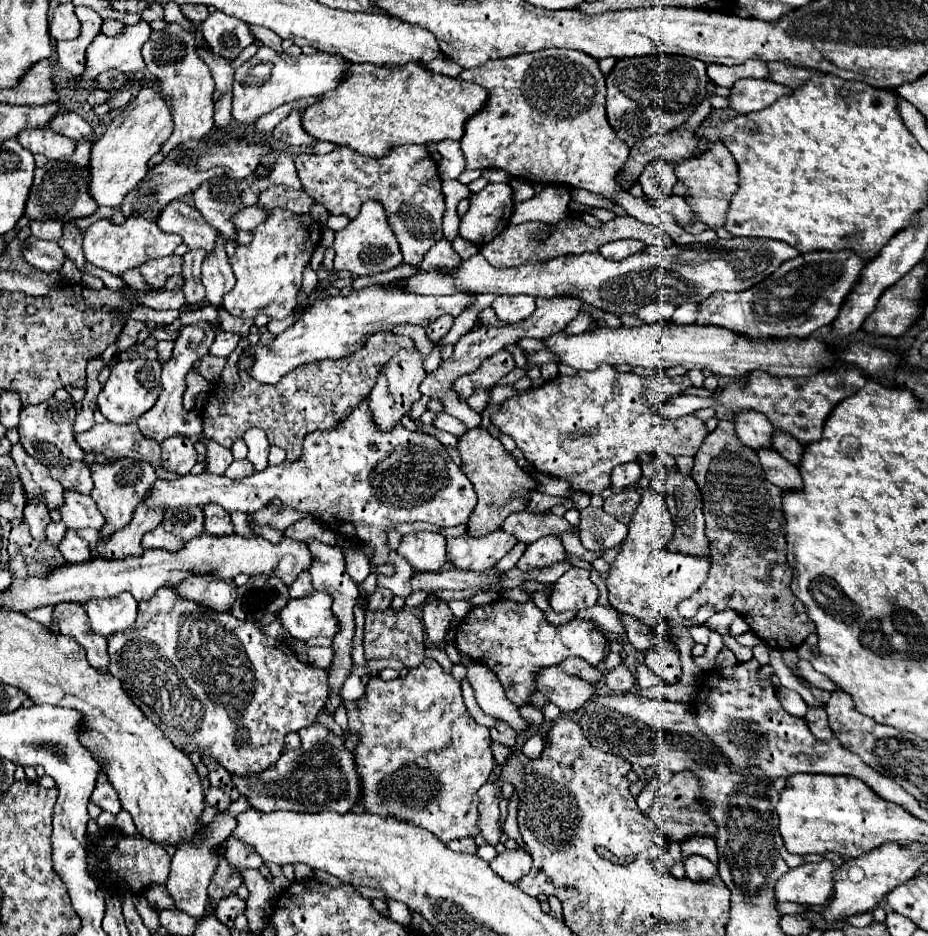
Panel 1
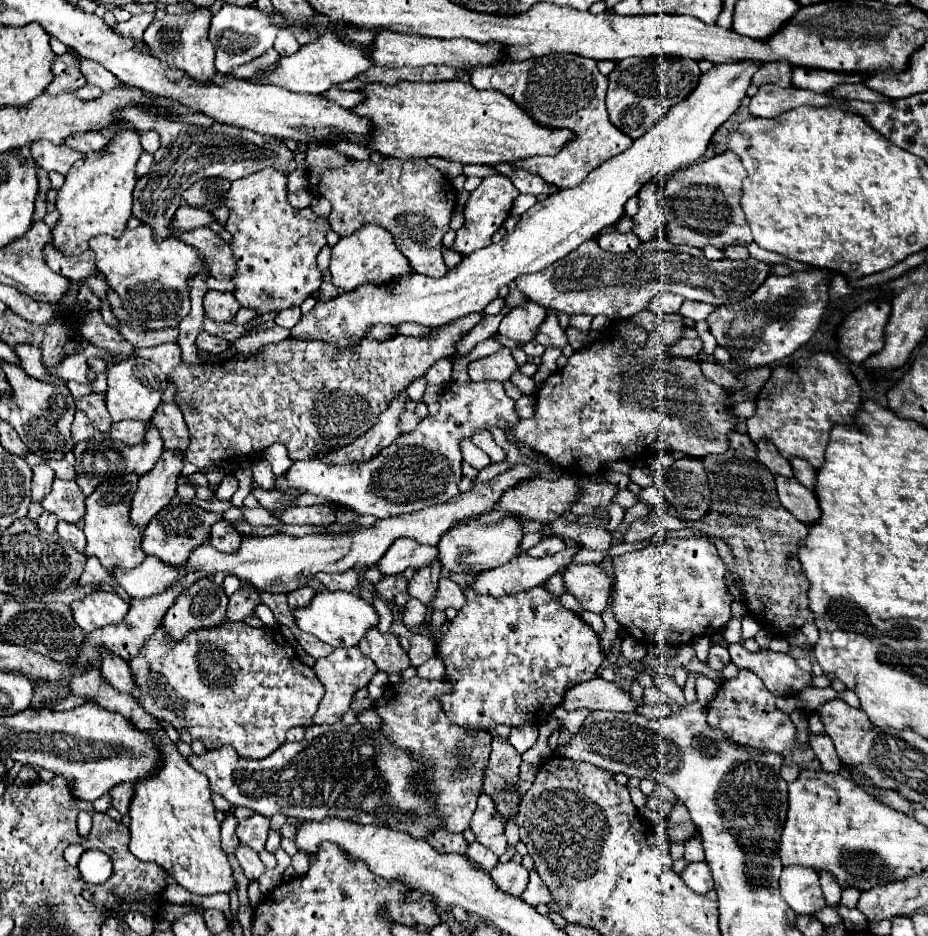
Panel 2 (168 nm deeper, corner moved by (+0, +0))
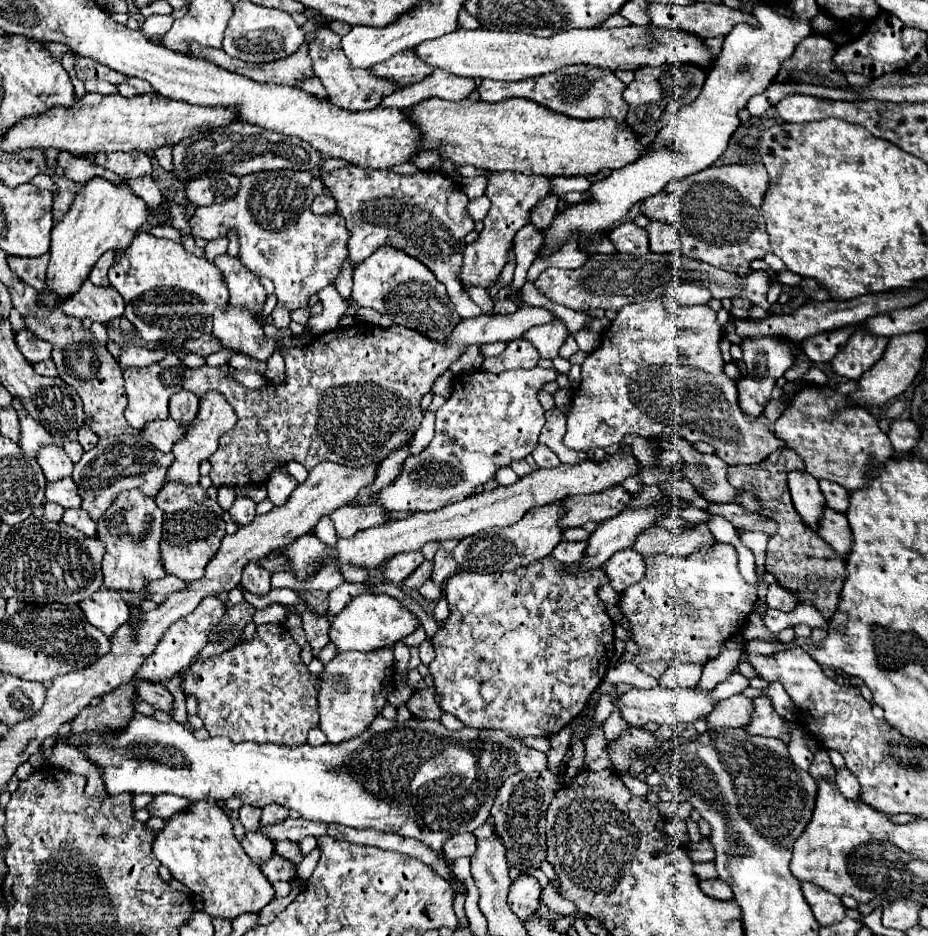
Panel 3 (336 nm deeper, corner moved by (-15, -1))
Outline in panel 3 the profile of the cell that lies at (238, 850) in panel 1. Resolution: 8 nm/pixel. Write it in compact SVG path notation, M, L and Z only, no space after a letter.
M267 804L263 808L263 816L261 816L261 822L263 824L277 824L279 820L285 820L289 816L289 810L281 804Z

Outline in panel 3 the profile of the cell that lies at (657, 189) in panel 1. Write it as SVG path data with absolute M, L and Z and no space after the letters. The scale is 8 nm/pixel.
M651 220L647 232L649 232L651 252L657 252L657 254L679 252L679 236L675 230L671 230L669 224L655 224L655 220Z

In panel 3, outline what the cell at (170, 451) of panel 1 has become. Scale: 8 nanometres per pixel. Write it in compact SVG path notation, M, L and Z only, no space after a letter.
M179 390L169 400L169 414L181 424L191 424L191 420L197 414L197 408L199 408L199 398L189 390Z

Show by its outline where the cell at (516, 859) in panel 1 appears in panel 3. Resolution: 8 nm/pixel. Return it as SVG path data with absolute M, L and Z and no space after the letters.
M519 876L509 890L507 904L521 920L527 920L539 910L539 898L541 898L541 886L533 876Z

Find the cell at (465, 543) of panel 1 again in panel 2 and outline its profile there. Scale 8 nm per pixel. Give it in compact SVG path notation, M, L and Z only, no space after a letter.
M508 517L496 525L468 523L468 525L452 527L452 531L446 531L444 539L440 539L440 543L438 543L440 563L450 573L464 573L464 571L476 573L476 571L500 567L518 555L520 539L522 539L522 525L512 517Z

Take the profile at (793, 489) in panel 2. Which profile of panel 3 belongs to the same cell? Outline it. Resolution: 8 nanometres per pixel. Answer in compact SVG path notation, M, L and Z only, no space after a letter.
M825 508L823 512L823 520L819 524L819 536L823 540L827 540L827 544L839 552L839 558L847 560L849 552L851 552L851 544L853 544L853 536L851 536L851 528L849 522L843 514Z

